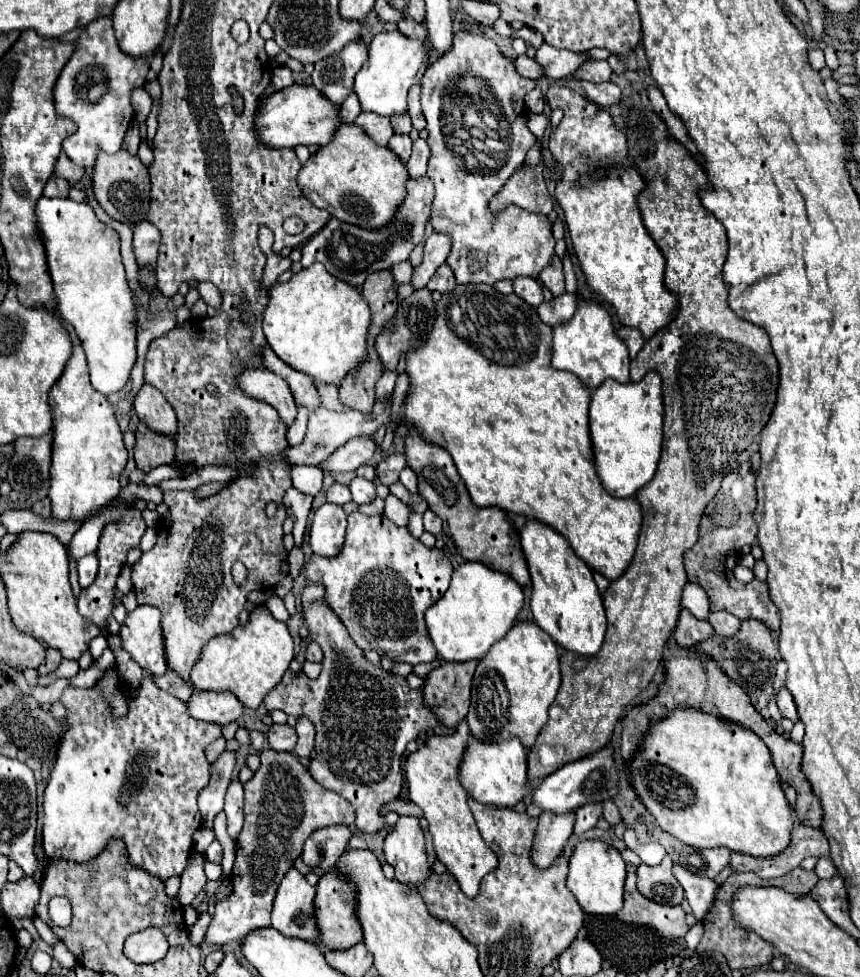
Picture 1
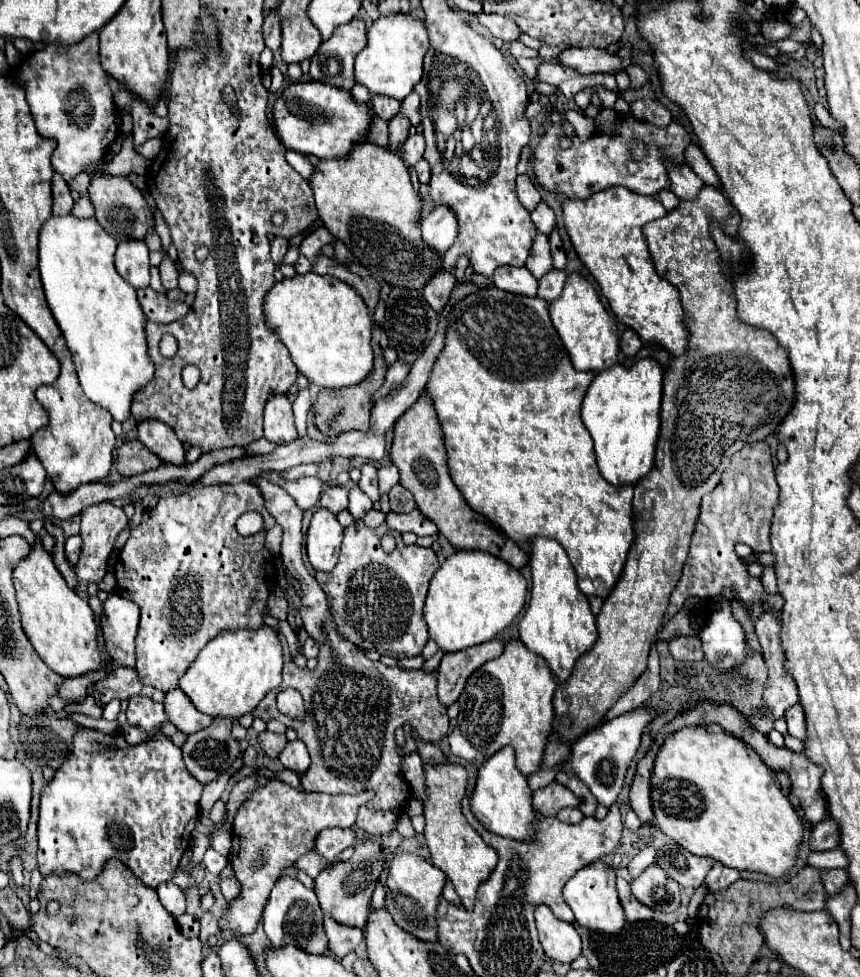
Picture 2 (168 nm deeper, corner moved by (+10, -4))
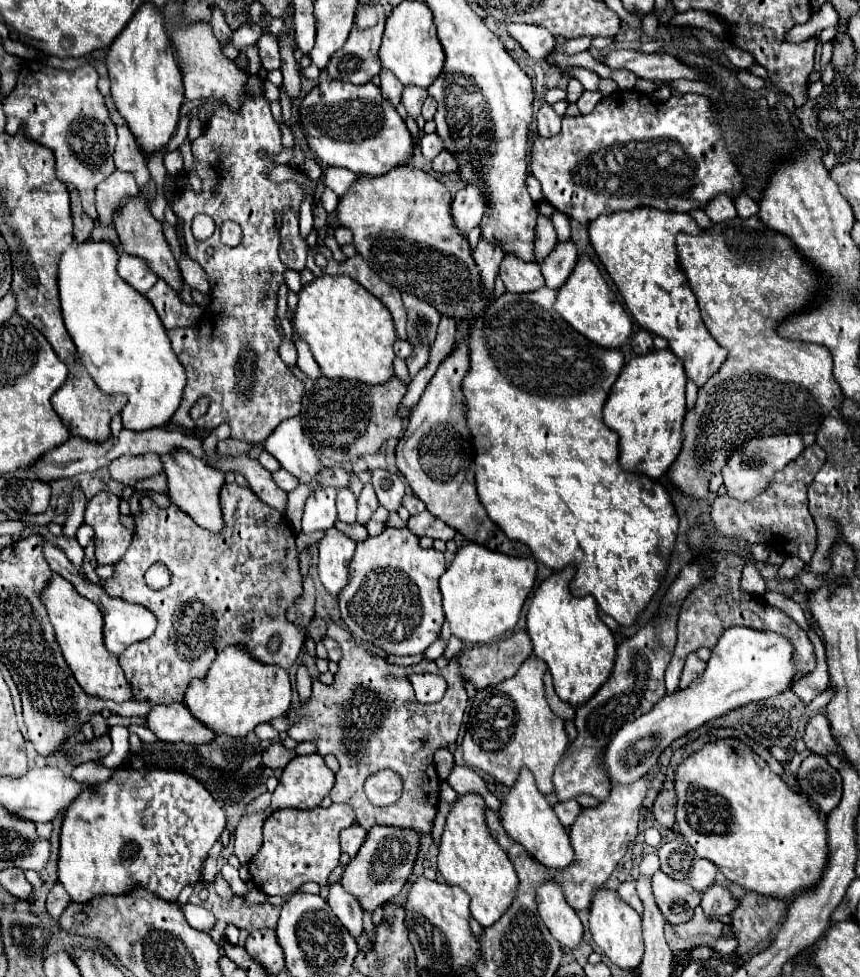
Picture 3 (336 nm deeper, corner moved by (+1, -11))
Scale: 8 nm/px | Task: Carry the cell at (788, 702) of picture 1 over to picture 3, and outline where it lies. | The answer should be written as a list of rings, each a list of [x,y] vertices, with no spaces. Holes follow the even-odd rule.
[[[815,715],[803,733],[803,741],[807,745],[807,749],[811,749],[817,755],[829,755],[829,753],[837,753],[839,745],[831,733],[831,723],[827,721],[825,715]]]

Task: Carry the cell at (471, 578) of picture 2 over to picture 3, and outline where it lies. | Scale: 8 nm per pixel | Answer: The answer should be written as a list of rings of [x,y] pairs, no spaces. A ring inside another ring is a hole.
[[[479,543],[459,547],[453,563],[439,579],[443,611],[451,625],[451,633],[469,645],[479,645],[511,631],[517,625],[523,603],[535,585],[535,575],[537,563],[533,559],[495,553]]]

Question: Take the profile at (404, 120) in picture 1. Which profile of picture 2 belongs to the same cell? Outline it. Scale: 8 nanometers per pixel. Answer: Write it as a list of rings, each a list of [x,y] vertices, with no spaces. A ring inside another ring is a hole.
[[[372,96],[372,110],[382,120],[392,120],[400,112],[400,102],[394,98],[386,98],[386,96]]]

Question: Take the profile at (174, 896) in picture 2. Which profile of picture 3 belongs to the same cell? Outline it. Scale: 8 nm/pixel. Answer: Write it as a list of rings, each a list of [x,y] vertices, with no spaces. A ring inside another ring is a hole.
[[[183,905],[181,907],[183,913],[185,913],[185,919],[191,927],[195,927],[197,931],[205,931],[205,933],[211,933],[211,929],[215,927],[215,915],[205,909],[205,907],[199,907],[199,905]]]

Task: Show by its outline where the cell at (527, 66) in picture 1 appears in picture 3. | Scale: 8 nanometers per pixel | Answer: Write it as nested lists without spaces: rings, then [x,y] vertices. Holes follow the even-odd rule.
[[[571,79],[567,87],[567,103],[577,103],[581,93],[583,93],[583,85],[577,79]]]

